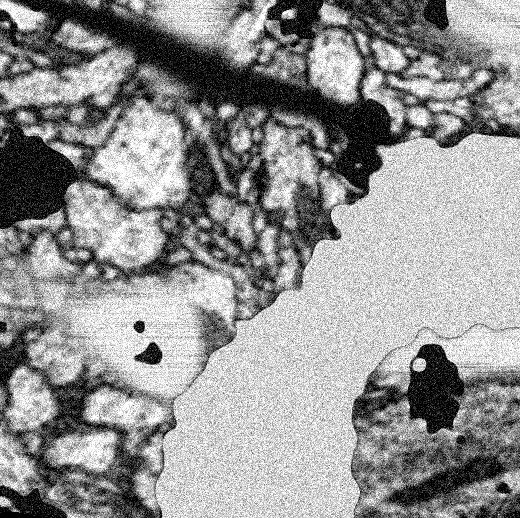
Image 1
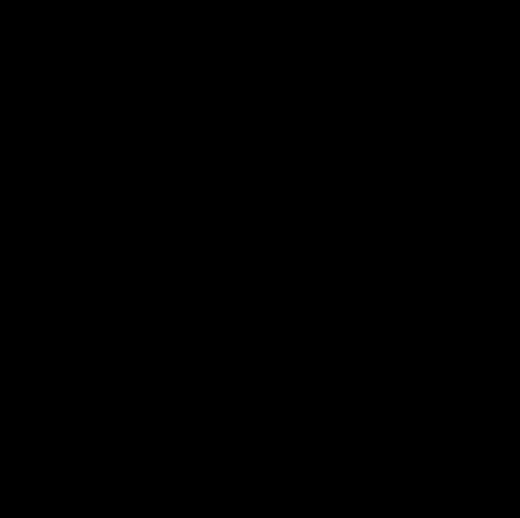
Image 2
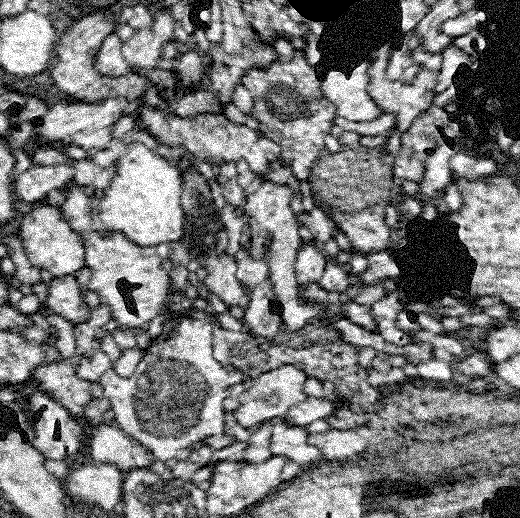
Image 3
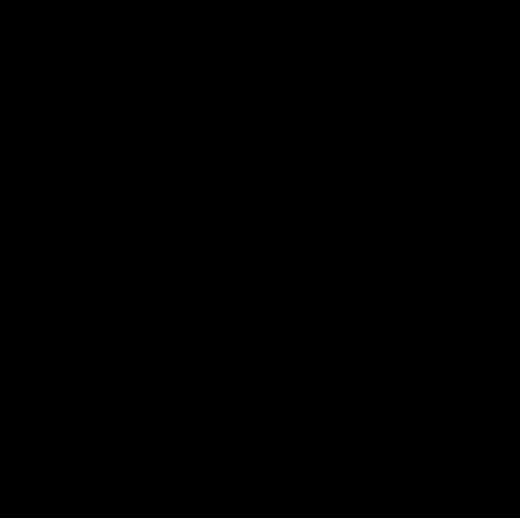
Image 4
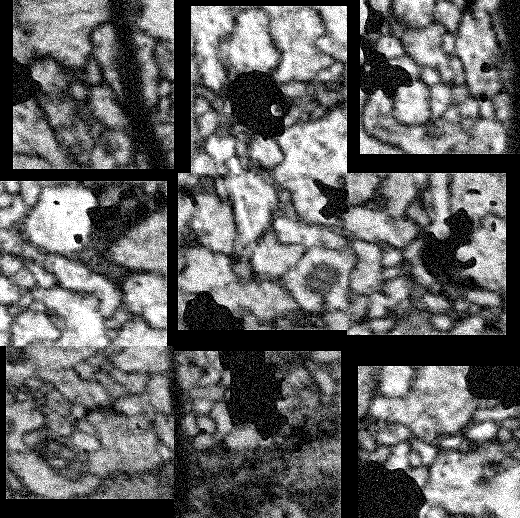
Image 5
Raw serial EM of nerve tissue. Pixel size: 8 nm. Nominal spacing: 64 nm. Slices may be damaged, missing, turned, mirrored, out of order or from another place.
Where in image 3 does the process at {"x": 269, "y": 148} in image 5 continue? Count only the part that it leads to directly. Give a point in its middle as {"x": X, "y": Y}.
{"x": 92, "y": 368}

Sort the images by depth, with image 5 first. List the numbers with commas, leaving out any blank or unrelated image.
5, 1, 3

